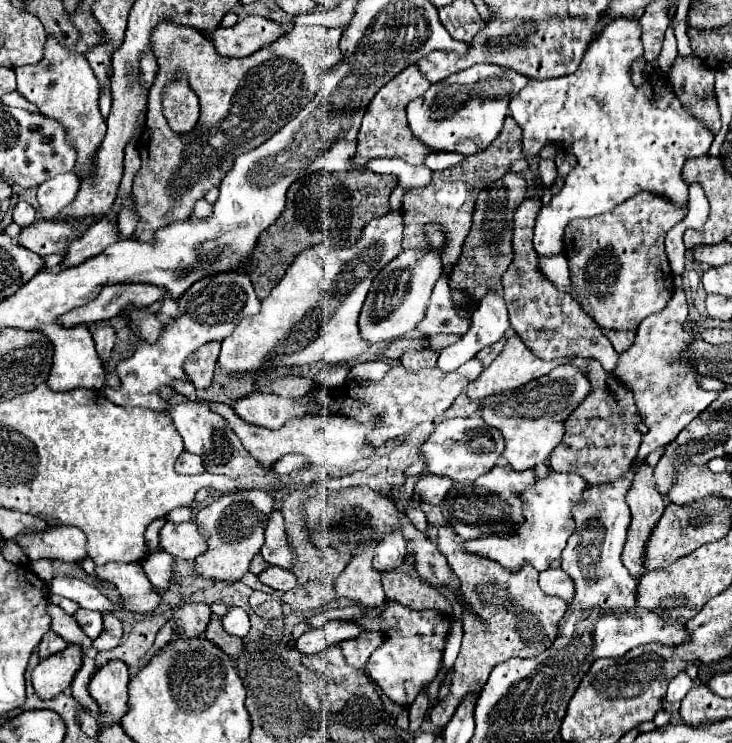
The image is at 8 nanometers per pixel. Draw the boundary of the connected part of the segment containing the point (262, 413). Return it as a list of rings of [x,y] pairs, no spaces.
[[[254,391],[232,403],[234,411],[252,425],[280,429],[290,417],[308,415],[310,401],[284,401],[284,397]]]

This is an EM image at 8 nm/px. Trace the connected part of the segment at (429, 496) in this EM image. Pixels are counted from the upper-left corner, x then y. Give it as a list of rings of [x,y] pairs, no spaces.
[[[424,475],[416,481],[414,493],[418,493],[420,503],[428,505],[440,505],[446,497],[448,489],[452,487],[452,481],[448,477],[436,477],[436,475]]]

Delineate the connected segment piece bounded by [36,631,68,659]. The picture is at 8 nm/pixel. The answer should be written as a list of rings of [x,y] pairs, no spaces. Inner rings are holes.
[[[48,631],[48,633],[42,637],[42,641],[38,643],[38,649],[36,649],[36,651],[38,651],[40,659],[46,659],[46,657],[62,651],[66,645],[68,645],[68,643],[66,643],[62,637],[58,637],[54,631]]]

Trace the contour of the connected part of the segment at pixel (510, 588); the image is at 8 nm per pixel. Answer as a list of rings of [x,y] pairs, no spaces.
[[[450,525],[438,527],[438,549],[448,559],[450,569],[458,575],[466,603],[480,613],[484,623],[464,611],[464,637],[458,659],[452,667],[450,695],[444,701],[438,701],[430,711],[430,721],[438,727],[444,727],[450,721],[450,715],[454,715],[464,695],[482,689],[490,671],[498,663],[510,657],[536,657],[548,649],[558,635],[558,621],[566,613],[566,601],[560,597],[548,597],[540,589],[538,571],[534,567],[526,565],[512,573],[486,557],[466,553],[462,543],[464,541],[456,537]]]

